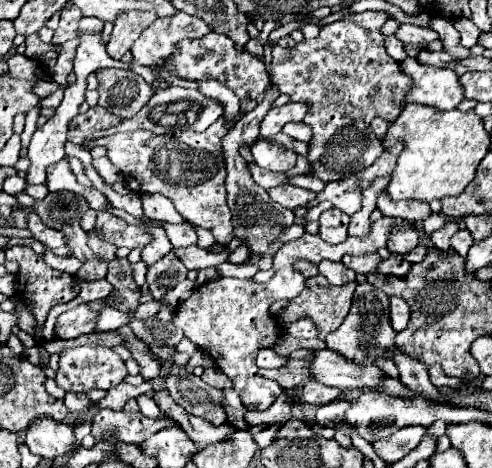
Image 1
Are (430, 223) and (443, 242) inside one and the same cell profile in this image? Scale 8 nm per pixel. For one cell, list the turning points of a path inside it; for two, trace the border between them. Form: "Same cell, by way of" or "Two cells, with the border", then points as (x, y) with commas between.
Two cells, with the border (430, 237), (430, 234), (432, 234), (434, 230), (439, 230), (440, 228), (442, 228), (444, 222), (446, 222), (447, 219)

